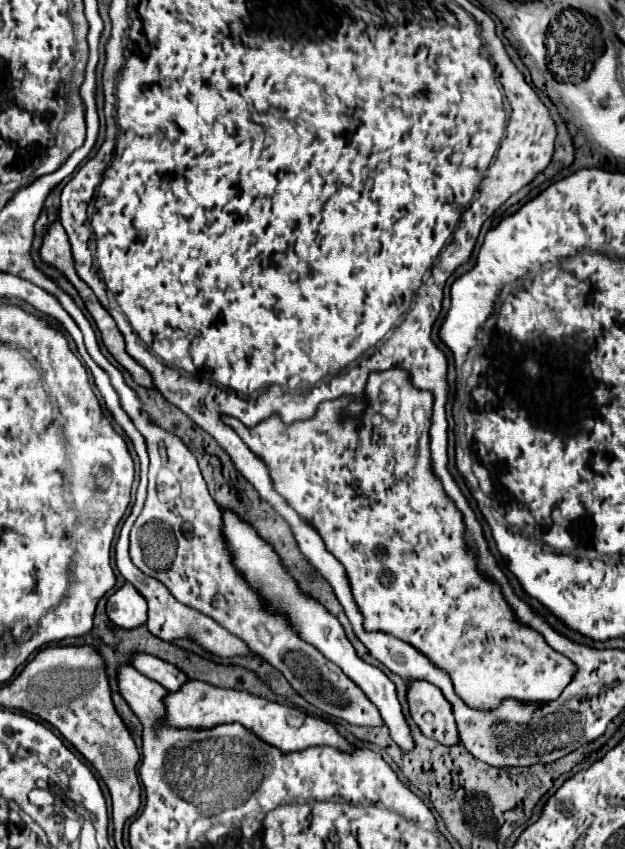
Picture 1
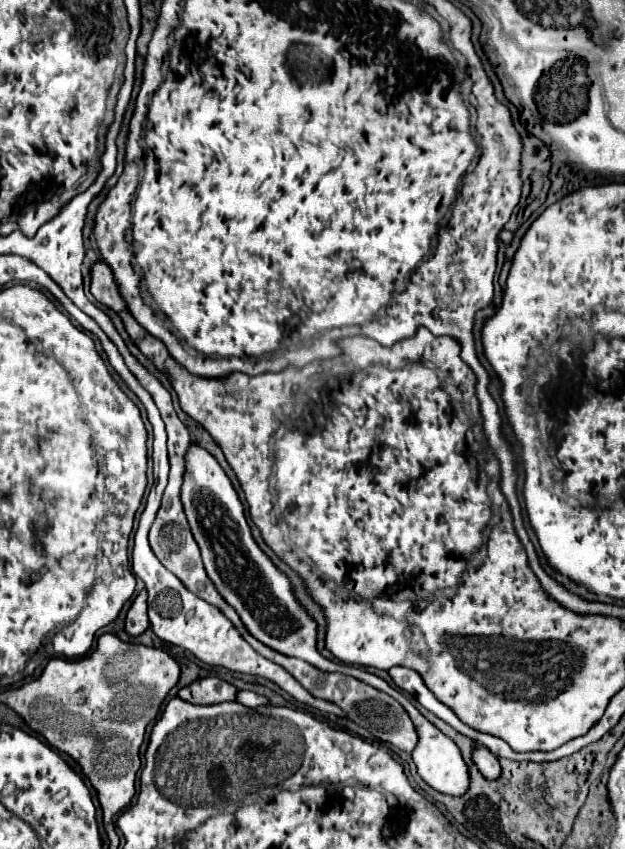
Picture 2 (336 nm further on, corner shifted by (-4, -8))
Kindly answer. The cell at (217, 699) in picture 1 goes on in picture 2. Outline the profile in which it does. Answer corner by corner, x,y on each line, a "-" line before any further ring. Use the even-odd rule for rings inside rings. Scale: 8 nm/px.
238,692
238,698
236,698
240,704
244,706
250,706
250,708
256,708
256,706
264,706
268,704
268,700
264,696
258,696
254,692

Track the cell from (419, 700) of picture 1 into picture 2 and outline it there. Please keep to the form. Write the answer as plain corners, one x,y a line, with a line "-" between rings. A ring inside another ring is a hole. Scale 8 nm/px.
478,746
474,752
474,762
476,762
478,770
484,774
484,778
488,778
488,780
500,778
500,762
488,748

